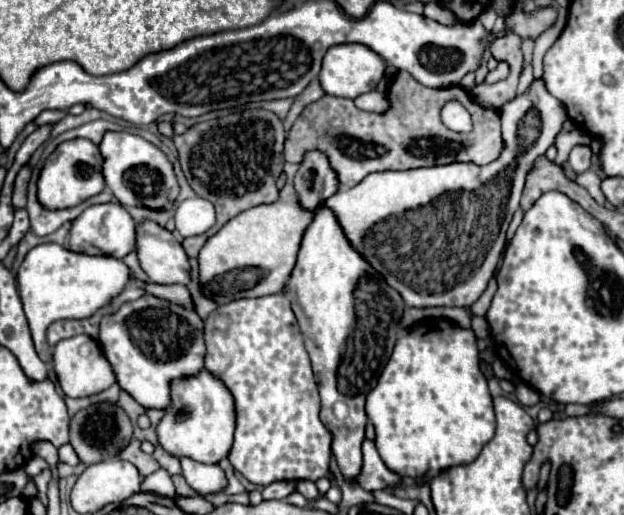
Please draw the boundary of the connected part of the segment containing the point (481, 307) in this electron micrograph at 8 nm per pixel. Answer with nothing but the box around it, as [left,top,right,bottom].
[471,278,497,316]

